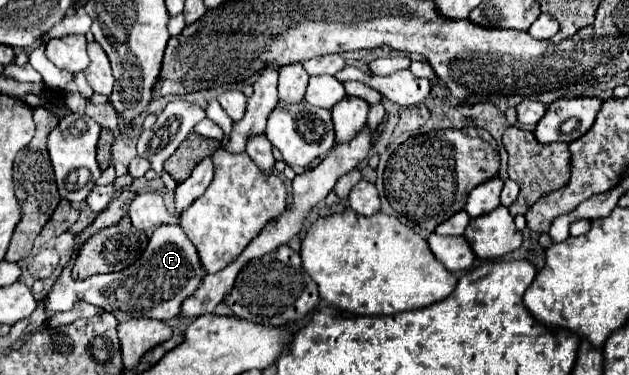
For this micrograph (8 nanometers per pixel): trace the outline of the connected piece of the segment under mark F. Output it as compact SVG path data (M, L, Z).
M160 225L152 233L148 247L142 253L142 257L146 257L146 287L144 287L144 273L138 265L132 265L122 273L114 273L114 287L96 287L98 281L72 279L72 265L76 255L78 251L70 255L68 263L54 281L52 289L42 299L42 303L46 305L46 319L50 319L54 313L70 311L78 301L86 301L102 307L104 311L114 313L118 321L128 321L132 317L150 317L150 319L168 321L180 317L182 301L198 289L198 283L206 275L196 247L180 229L180 225Z

